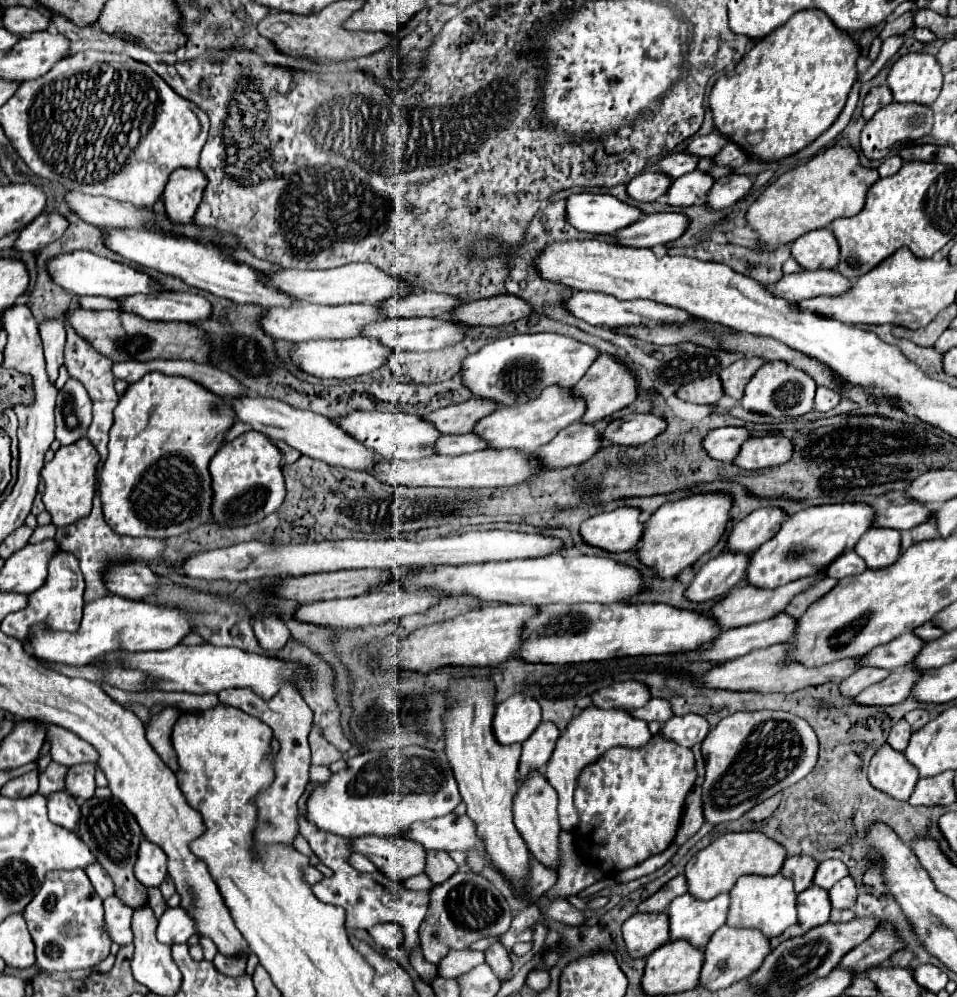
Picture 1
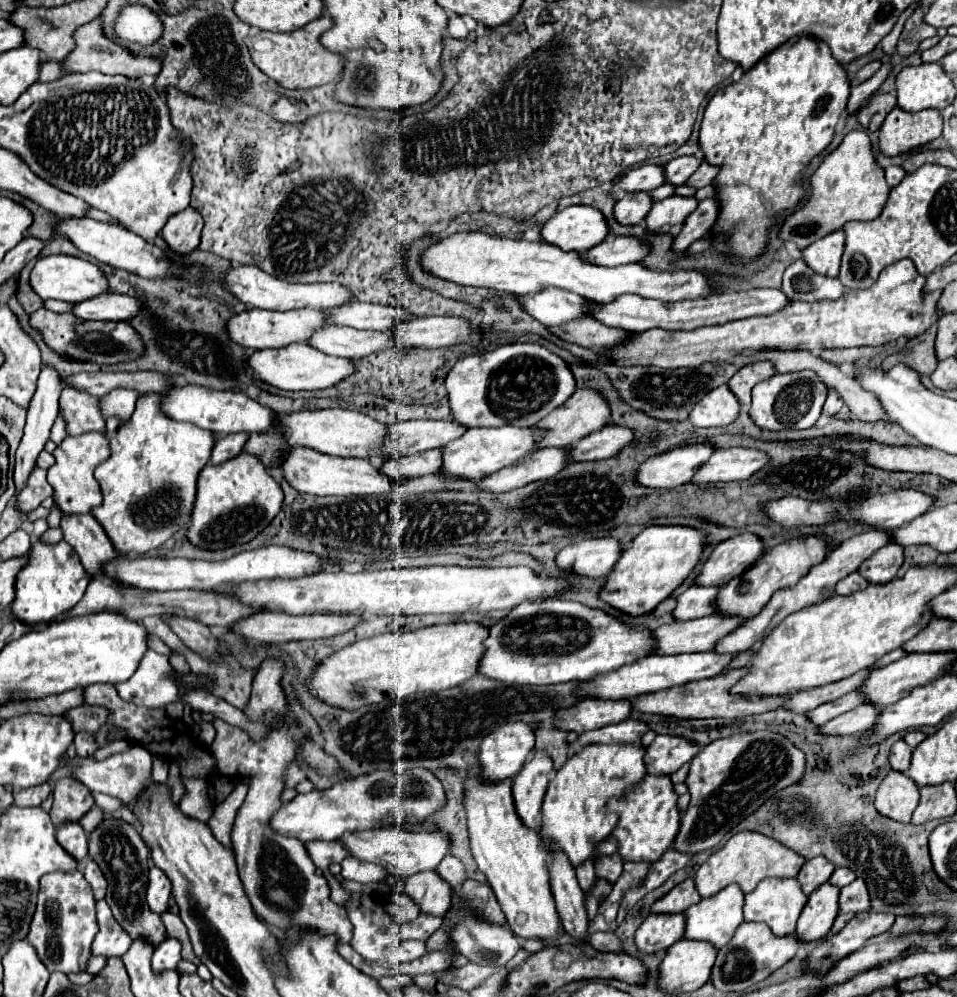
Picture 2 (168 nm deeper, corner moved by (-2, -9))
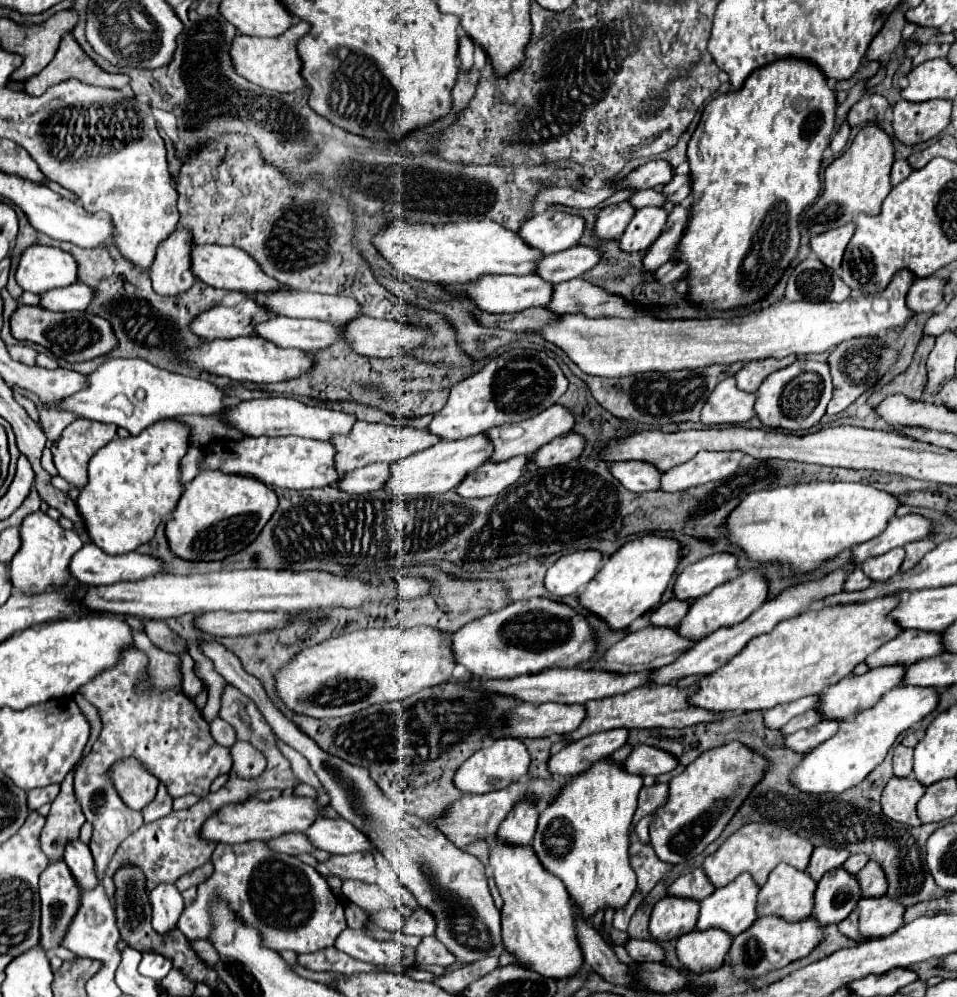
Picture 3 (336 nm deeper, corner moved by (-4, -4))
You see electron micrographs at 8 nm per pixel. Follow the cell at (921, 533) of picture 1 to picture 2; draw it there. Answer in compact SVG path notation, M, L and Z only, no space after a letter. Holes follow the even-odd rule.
M918 544L918 546L908 546L904 548L904 564L898 572L898 576L902 576L910 566L914 564L920 564L920 566L926 566L926 564L934 564L938 558L938 552L934 548L928 548L926 544Z

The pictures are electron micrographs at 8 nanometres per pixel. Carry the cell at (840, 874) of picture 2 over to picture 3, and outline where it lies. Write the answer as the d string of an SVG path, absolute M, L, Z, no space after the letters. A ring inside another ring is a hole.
M850 855L848 857L848 861L844 863L844 869L848 871L848 873L852 873L852 875L856 875L866 863L870 861L870 857L868 855Z

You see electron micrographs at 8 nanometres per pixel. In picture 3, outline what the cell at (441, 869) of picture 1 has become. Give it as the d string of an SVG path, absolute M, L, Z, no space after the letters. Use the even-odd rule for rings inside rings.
M420 907L412 913L412 917L406 921L402 933L404 935L416 935L416 937L428 937L434 935L434 917L428 911L422 911Z

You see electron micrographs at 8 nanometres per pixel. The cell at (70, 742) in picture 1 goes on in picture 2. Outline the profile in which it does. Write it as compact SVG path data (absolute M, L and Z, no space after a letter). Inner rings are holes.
M134 744L130 746L128 750L120 752L120 754L112 754L104 760L96 760L96 758L82 758L82 756L76 756L76 758L70 758L68 760L68 766L72 768L72 774L82 782L86 784L92 792L102 792L102 794L108 794L108 796L114 796L126 804L130 804L132 800L138 798L138 794L144 790L144 786L148 784L150 780L150 768L152 768L152 756L150 752L140 746L140 744Z

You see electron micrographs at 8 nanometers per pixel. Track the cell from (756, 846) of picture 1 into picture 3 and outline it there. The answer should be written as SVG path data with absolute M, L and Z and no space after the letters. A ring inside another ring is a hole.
M748 823L744 827L740 827L734 835L730 835L716 853L708 855L704 861L704 871L710 879L710 883L714 887L722 887L728 885L730 881L734 881L740 873L748 871L754 881L762 887L770 875L770 871L778 865L778 863L788 863L800 871L804 871L808 867L810 855L812 855L814 845L808 839L802 839L800 835L794 835L790 829L786 827L778 827L778 825L758 825L758 823Z

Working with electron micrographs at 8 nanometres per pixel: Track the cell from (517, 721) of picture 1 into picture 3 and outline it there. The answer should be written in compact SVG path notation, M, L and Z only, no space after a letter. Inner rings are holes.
M498 739L498 741L486 743L480 751L476 751L470 759L462 763L462 767L454 775L454 785L460 791L484 795L518 781L522 775L528 773L528 765L530 765L530 755L520 739Z

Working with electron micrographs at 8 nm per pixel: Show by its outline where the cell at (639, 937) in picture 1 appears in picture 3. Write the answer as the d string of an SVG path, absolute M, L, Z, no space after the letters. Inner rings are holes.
M666 895L652 909L650 933L656 941L670 941L694 931L696 919L698 901Z

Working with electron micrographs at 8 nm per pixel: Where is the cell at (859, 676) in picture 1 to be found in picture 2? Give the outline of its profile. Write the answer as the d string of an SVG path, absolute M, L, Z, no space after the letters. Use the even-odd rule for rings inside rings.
M854 690L854 692L848 692L848 696L840 696L840 700L832 700L828 704L820 704L818 708L810 710L808 718L814 724L824 724L824 722L828 722L828 720L832 720L832 718L836 718L836 716L840 716L840 714L844 714L844 712L856 708L856 706L860 706L864 700L866 700L864 692Z

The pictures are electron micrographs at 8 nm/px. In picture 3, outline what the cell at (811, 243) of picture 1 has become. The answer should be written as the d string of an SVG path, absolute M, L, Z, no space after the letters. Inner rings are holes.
M848 223L848 225L842 225L838 229L814 235L810 239L810 247L818 255L818 259L822 263L826 263L826 267L838 269L842 255L844 255L844 249L846 249L852 235L854 235L854 223Z

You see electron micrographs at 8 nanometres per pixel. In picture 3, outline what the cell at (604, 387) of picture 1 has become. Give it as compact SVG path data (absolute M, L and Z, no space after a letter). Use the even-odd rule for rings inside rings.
M552 405L550 409L522 421L522 423L506 423L502 427L492 427L490 431L484 431L486 439L490 439L490 443L494 443L494 455L490 457L490 461L506 461L506 459L512 459L516 455L532 455L534 451L538 451L542 445L550 443L552 439L560 437L560 435L566 435L570 433L570 429L574 427L574 417L572 413L562 407L562 405Z

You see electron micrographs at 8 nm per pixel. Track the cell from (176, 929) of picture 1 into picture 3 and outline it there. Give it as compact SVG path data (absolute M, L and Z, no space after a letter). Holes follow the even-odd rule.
M142 953L142 961L138 965L140 975L150 977L154 981L162 981L170 969L172 969L170 959L162 957L162 955L154 955L154 953Z

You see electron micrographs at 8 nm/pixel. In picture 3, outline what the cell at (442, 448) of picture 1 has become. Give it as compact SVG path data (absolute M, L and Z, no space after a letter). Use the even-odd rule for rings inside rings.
M374 463L360 467L358 471L344 473L342 479L338 481L338 489L346 493L368 493L382 489L388 477L388 465L386 463Z

